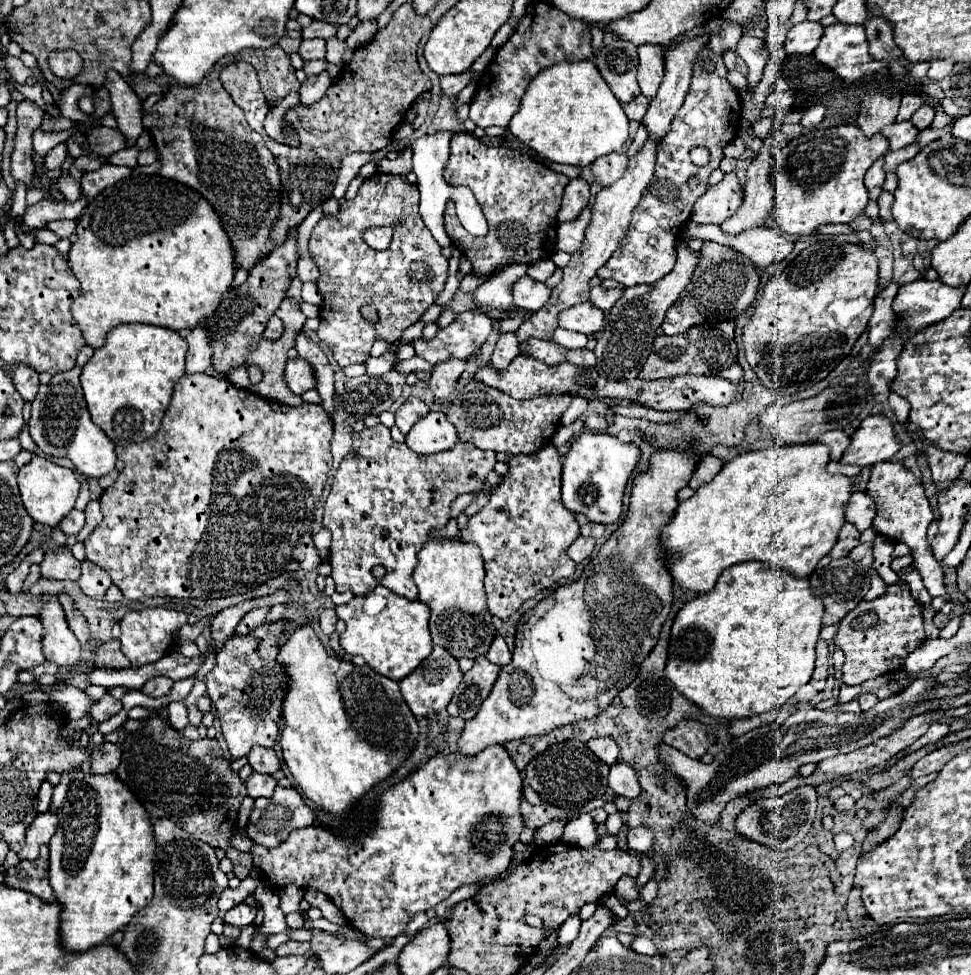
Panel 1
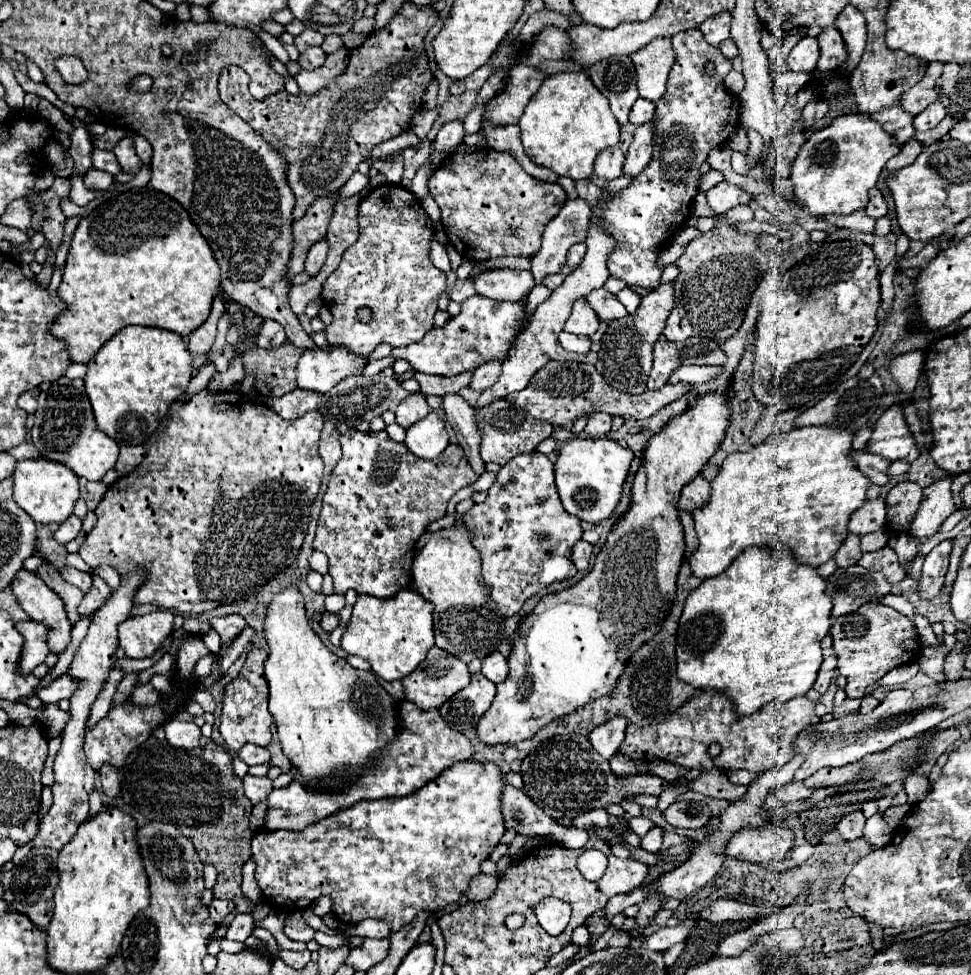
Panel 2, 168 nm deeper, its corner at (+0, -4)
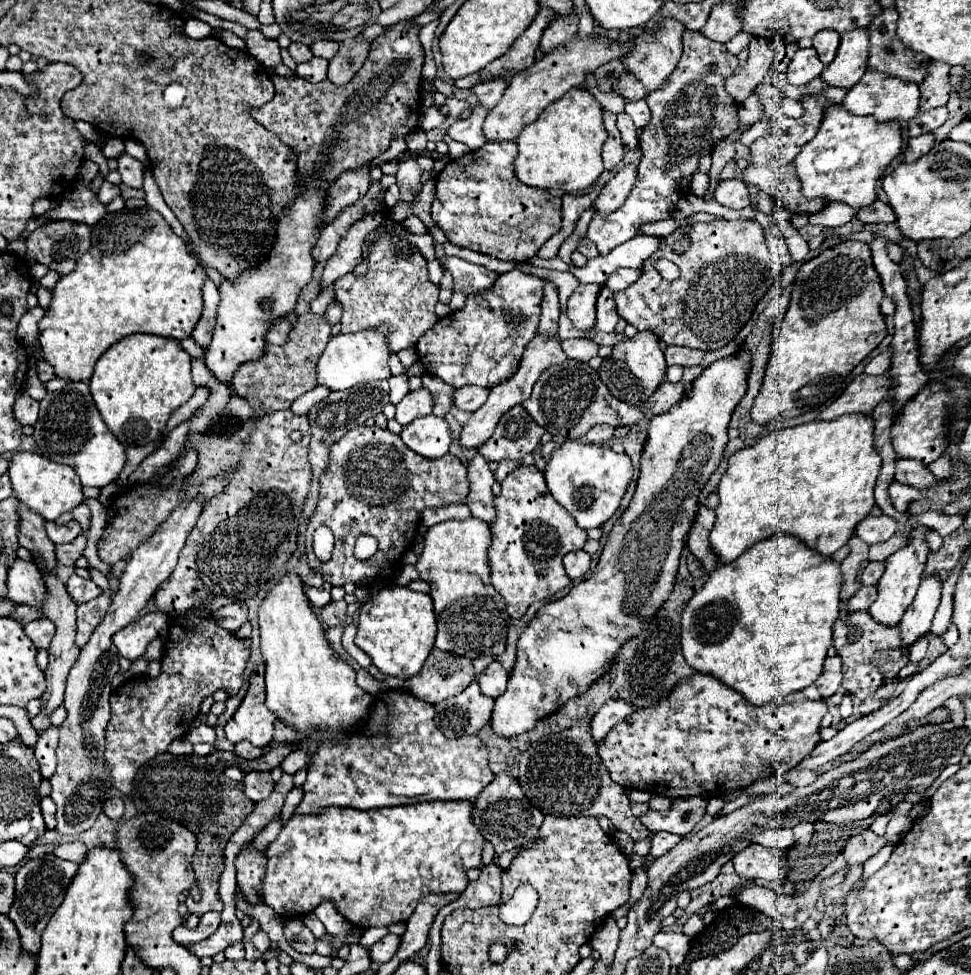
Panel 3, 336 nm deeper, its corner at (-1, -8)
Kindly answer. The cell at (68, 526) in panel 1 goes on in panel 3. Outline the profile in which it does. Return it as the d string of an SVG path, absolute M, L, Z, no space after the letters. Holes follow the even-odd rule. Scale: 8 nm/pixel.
M75 520L67 522L65 526L57 526L55 522L45 522L45 528L47 528L47 536L53 544L73 542L81 534L81 526Z

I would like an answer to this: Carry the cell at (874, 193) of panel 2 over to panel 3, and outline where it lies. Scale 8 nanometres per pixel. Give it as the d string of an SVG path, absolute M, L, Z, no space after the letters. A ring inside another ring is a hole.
M875 200L871 206L865 206L859 210L859 220L863 224L893 224L895 214L889 204Z

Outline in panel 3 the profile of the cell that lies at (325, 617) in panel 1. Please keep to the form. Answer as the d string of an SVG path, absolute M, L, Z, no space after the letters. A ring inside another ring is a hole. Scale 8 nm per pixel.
M339 600L339 602L329 602L323 610L321 610L321 620L333 628L333 626L343 626L347 618L347 604L345 600Z

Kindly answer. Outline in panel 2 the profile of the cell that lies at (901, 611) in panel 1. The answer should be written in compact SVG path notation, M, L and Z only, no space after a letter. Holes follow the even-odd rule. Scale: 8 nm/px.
M876 600L860 606L856 612L840 616L830 630L830 636L834 640L834 652L838 656L840 674L848 680L848 698L864 696L868 684L880 680L886 672L890 672L896 666L914 662L922 652L912 620L890 606L882 606Z

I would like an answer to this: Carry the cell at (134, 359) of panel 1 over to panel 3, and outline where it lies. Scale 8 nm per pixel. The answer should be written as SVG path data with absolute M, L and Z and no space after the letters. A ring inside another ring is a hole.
M133 334L113 344L97 360L89 386L105 424L125 446L143 446L159 438L171 412L185 404L197 388L191 380L191 356L181 344L149 334Z

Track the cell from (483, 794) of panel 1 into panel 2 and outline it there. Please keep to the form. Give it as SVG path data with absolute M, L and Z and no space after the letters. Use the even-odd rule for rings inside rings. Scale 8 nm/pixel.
M466 760L456 762L408 796L360 800L302 832L258 832L252 838L256 882L266 900L274 906L302 910L312 906L318 896L330 896L332 912L342 922L358 924L366 918L374 918L386 922L390 932L398 932L420 912L444 910L470 888L470 880L480 874L480 864L490 858L506 832L500 806L502 790L504 774L498 764Z

